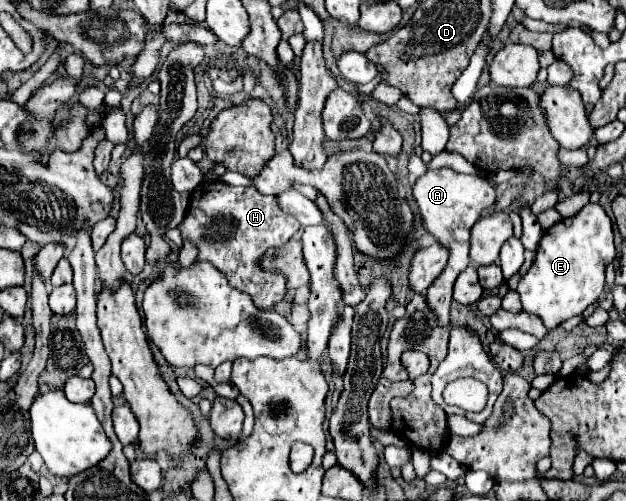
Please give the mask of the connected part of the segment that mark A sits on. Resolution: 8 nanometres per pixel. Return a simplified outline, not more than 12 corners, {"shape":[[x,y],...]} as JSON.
{"shape":[[427,170],[413,186],[425,230],[449,250],[427,290],[449,324],[469,230],[495,202],[483,176]]}

